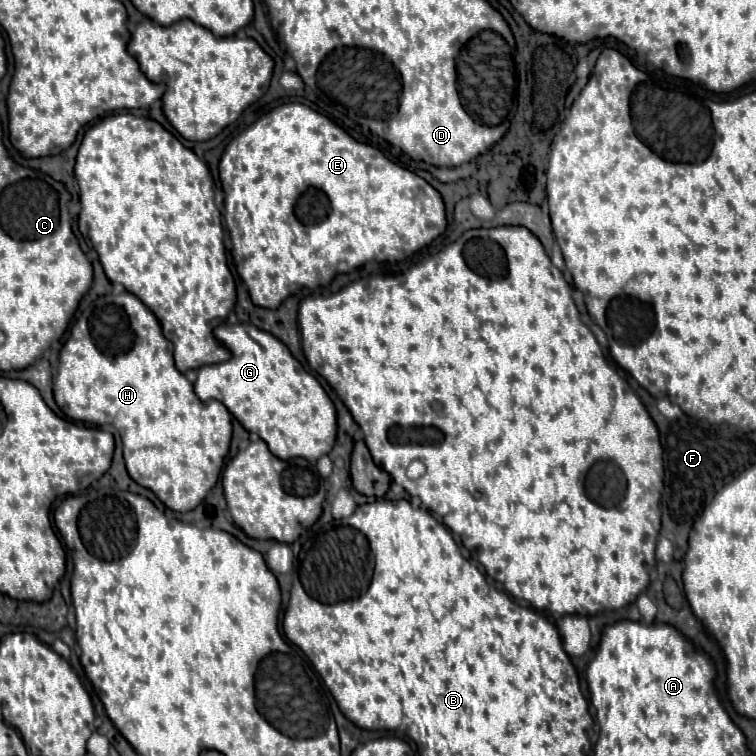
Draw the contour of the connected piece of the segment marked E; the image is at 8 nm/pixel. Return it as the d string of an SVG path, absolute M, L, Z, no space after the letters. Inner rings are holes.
M290 102L290 104L278 106L276 110L268 112L258 122L248 126L238 138L234 138L228 144L226 152L222 154L220 180L222 180L224 194L226 194L226 198L224 198L224 208L226 208L224 222L228 226L228 230L230 230L230 238L232 238L232 246L234 246L232 254L234 254L234 260L236 260L238 274L246 282L252 302L256 306L264 306L264 308L278 308L280 302L284 300L284 296L288 294L288 290L286 290L288 284L298 284L298 286L306 286L306 288L328 286L330 280L336 274L352 272L354 268L362 266L368 260L400 262L400 260L412 256L414 252L418 252L420 248L428 246L448 226L448 222L446 222L446 206L444 206L444 200L442 200L442 196L440 196L440 192L436 188L432 188L424 178L416 176L414 172L398 166L392 160L388 160L378 148L354 140L346 130L342 130L330 118L326 118L324 114L320 114L320 112L308 108L306 104L300 104L300 102Z

